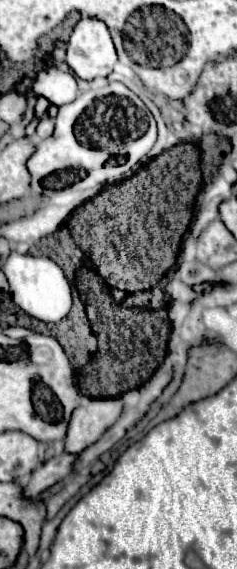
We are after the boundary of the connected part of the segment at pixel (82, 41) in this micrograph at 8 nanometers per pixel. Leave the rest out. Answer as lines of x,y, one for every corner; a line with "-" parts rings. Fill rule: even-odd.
82,17
68,41
66,63
82,79
106,77
118,61
112,37
104,21

